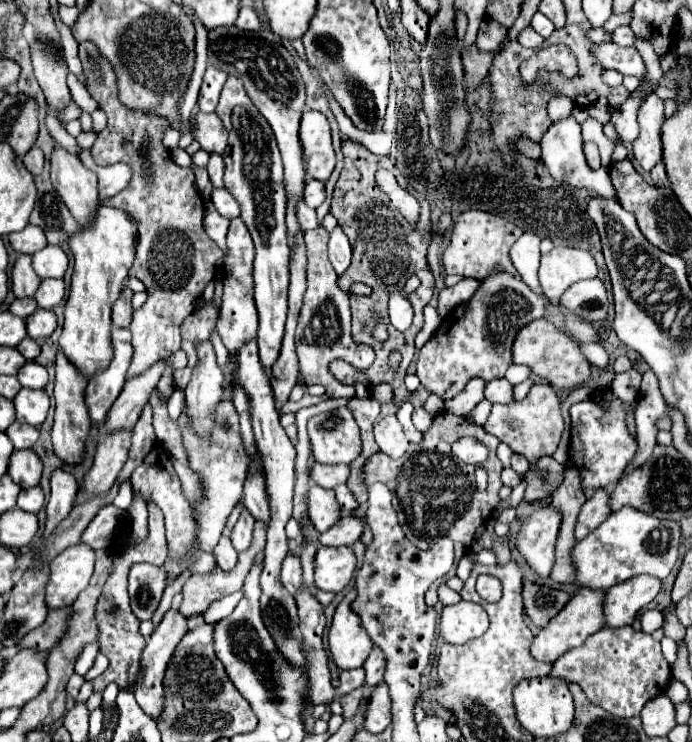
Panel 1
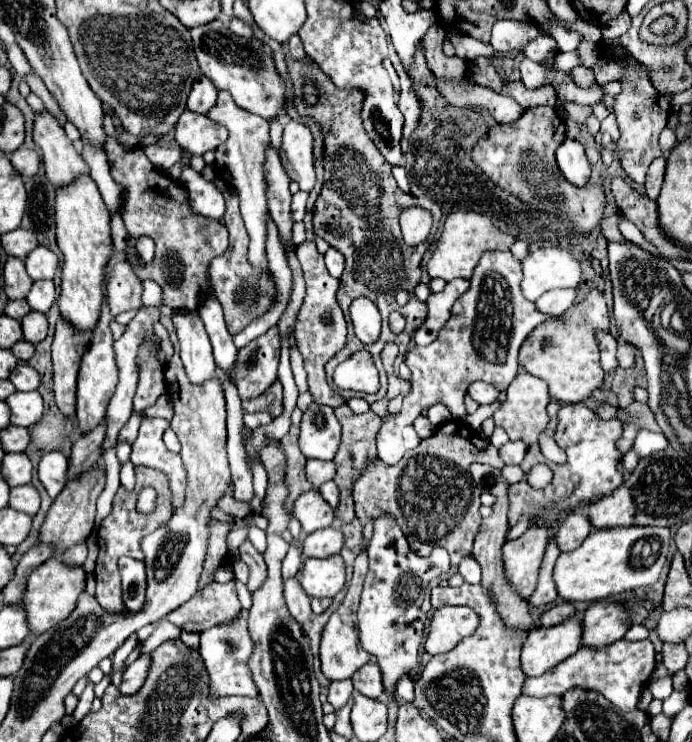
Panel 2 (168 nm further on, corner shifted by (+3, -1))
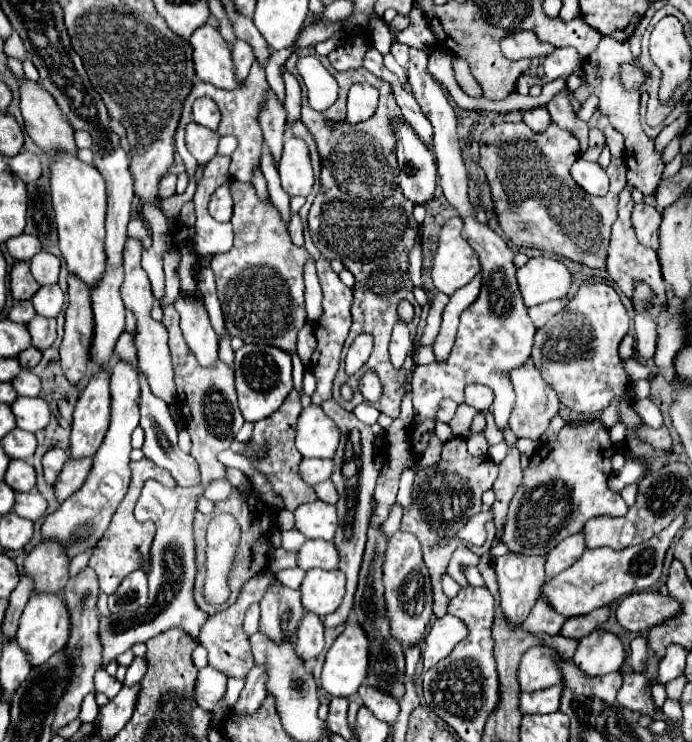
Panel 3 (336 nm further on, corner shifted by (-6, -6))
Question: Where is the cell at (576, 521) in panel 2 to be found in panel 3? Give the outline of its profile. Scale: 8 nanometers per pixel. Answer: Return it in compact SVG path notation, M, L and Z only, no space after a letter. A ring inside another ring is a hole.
M580 534L570 536L568 540L564 540L564 544L558 544L558 548L548 552L546 556L546 576L554 578L556 574L572 566L582 556L584 550L586 548L584 548L584 540L580 540Z

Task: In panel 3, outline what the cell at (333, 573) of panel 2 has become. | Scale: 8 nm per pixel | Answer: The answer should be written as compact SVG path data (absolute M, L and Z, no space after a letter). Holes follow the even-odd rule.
M308 570L300 586L304 608L318 618L332 614L346 594L344 584L346 576L340 570Z

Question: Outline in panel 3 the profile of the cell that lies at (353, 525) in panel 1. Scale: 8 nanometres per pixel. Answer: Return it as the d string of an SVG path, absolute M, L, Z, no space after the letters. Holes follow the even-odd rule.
M306 540L304 546L298 550L298 566L302 570L322 568L322 570L334 570L338 564L336 548L332 548L332 542L326 540Z

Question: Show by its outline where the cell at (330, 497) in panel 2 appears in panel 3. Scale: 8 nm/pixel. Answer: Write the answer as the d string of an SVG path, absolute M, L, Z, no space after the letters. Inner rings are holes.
M324 480L324 482L316 484L316 486L312 486L312 490L316 492L318 500L328 502L328 504L336 504L336 488L332 488L330 480Z

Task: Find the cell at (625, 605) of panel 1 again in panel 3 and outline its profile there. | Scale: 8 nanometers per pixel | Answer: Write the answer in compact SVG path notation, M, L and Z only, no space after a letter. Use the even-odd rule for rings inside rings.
M596 630L592 632L592 636L586 636L584 640L580 640L572 662L588 678L598 678L620 670L624 656L626 652L624 652L622 640L616 634Z

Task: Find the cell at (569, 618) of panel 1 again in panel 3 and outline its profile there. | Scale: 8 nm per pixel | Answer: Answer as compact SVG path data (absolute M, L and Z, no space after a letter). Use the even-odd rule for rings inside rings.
M534 646L522 656L518 666L520 692L546 690L560 682L560 672L556 672L556 664L552 664L552 656L548 656L548 652L552 652L552 648Z

